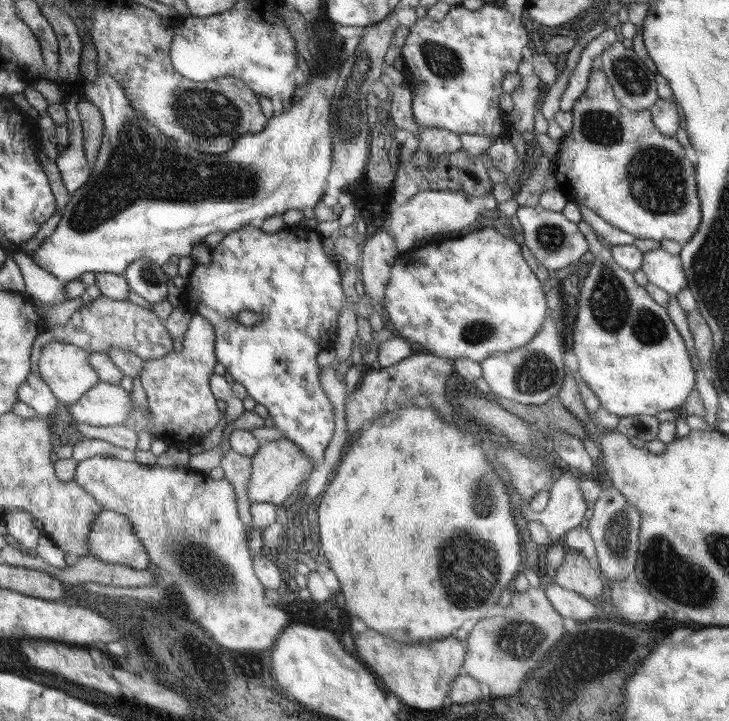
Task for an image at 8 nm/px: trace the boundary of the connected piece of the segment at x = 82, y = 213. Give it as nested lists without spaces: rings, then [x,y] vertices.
[[[107,72],[98,75],[93,81],[87,82],[83,86],[84,97],[90,99],[99,109],[103,116],[103,141],[99,150],[99,156],[96,162],[94,162],[93,169],[90,173],[88,182],[71,193],[68,205],[65,206],[65,210],[61,214],[61,219],[54,230],[54,233],[40,245],[36,250],[36,253],[32,258],[40,265],[44,270],[51,272],[58,279],[63,280],[65,283],[70,280],[78,280],[78,278],[84,274],[84,272],[94,273],[112,273],[123,275],[125,270],[129,268],[129,264],[137,258],[148,257],[152,259],[154,263],[162,266],[162,264],[168,262],[172,255],[178,255],[179,257],[191,256],[192,247],[195,244],[202,244],[204,238],[209,233],[225,232],[228,234],[234,230],[241,229],[246,225],[254,225],[260,227],[262,222],[270,216],[276,216],[284,214],[286,210],[301,210],[305,214],[305,219],[314,218],[314,206],[316,202],[320,202],[320,198],[324,196],[326,192],[326,186],[328,186],[328,174],[330,174],[330,166],[332,166],[332,139],[330,132],[330,98],[326,96],[324,91],[320,88],[321,82],[326,82],[326,76],[328,74],[316,74],[304,84],[302,84],[301,90],[304,90],[304,94],[300,98],[295,98],[285,104],[284,110],[279,116],[272,116],[269,120],[269,125],[260,132],[246,133],[241,137],[238,137],[234,141],[233,148],[228,152],[222,154],[210,154],[203,153],[199,150],[188,150],[188,156],[186,157],[186,148],[176,148],[172,144],[169,136],[166,136],[159,132],[157,128],[154,128],[145,118],[139,116],[137,110],[128,103],[129,98],[125,95],[125,90],[121,87],[121,82],[118,82],[115,78],[109,76]]]

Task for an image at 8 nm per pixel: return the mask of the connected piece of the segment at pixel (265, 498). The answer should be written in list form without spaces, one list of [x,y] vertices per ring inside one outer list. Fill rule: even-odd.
[[[280,438],[264,442],[252,459],[252,472],[247,484],[247,493],[252,503],[268,503],[284,505],[290,494],[299,488],[298,485],[305,480],[304,476],[312,472],[312,462],[307,454],[290,439]]]

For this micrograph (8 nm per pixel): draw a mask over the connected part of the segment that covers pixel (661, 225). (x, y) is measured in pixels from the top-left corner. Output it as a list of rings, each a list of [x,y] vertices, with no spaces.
[[[592,69],[588,79],[588,86],[582,93],[582,96],[576,100],[572,107],[573,125],[569,131],[566,131],[565,135],[559,141],[559,149],[554,156],[552,164],[554,164],[554,174],[556,177],[557,185],[556,189],[560,190],[568,201],[578,203],[578,205],[584,205],[590,208],[609,222],[612,226],[632,234],[635,238],[652,238],[652,240],[675,240],[684,246],[693,237],[693,234],[698,232],[698,225],[701,224],[701,202],[698,202],[700,196],[696,196],[696,181],[697,174],[694,174],[694,164],[686,158],[684,154],[684,146],[676,139],[676,137],[667,135],[659,130],[658,126],[654,124],[652,114],[649,109],[633,111],[624,107],[614,90],[612,85],[606,77],[606,73],[603,69]]]

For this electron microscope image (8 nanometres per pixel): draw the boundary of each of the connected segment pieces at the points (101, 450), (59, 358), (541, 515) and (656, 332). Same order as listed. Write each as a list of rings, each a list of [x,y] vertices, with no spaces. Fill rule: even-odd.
[[[83,438],[73,445],[73,457],[78,464],[83,460],[94,457],[106,457],[122,459],[123,462],[136,462],[134,450],[126,450],[126,448],[118,448],[105,440],[94,440]]]
[[[54,340],[45,344],[39,352],[37,373],[50,387],[54,397],[66,406],[78,403],[88,390],[100,382],[97,371],[90,366],[89,353],[74,343],[56,342]]]
[[[570,471],[558,473],[549,493],[548,504],[542,512],[533,511],[529,501],[525,501],[522,516],[526,521],[541,522],[552,542],[558,543],[570,530],[585,525],[589,509],[581,493],[579,479]]]
[[[583,220],[577,223],[582,232],[584,232],[585,238],[589,241],[589,250],[594,254],[594,262],[592,262],[592,268],[586,278],[582,282],[580,288],[580,296],[578,296],[578,314],[576,314],[576,322],[574,322],[574,328],[572,332],[572,350],[573,354],[578,362],[578,374],[580,378],[594,391],[596,397],[600,400],[602,408],[604,408],[610,414],[614,414],[618,417],[624,416],[637,416],[638,414],[644,414],[647,416],[656,416],[663,411],[674,411],[678,407],[685,405],[686,400],[689,399],[690,394],[696,390],[694,381],[694,369],[692,369],[692,362],[690,361],[690,354],[686,349],[686,344],[682,339],[680,333],[672,323],[672,320],[668,316],[666,307],[663,307],[661,303],[656,302],[649,291],[639,284],[633,277],[633,273],[627,271],[624,267],[620,266],[612,256],[612,250],[606,246],[606,243],[602,243],[600,236],[592,230],[592,227]]]

